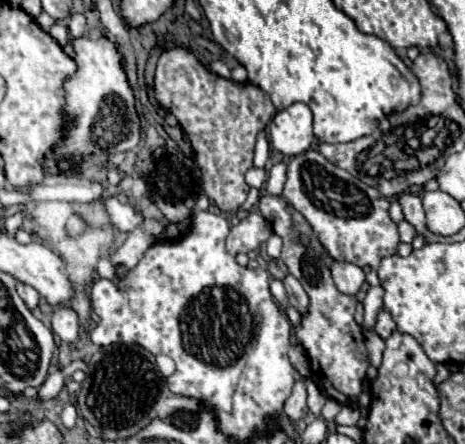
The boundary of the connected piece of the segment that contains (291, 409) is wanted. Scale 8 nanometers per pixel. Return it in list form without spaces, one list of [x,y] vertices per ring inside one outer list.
[[[297,381],[295,387],[293,387],[291,397],[289,397],[287,403],[285,403],[285,415],[287,415],[293,423],[299,423],[299,421],[309,413],[305,399],[307,399],[305,383],[303,383],[303,381]]]

